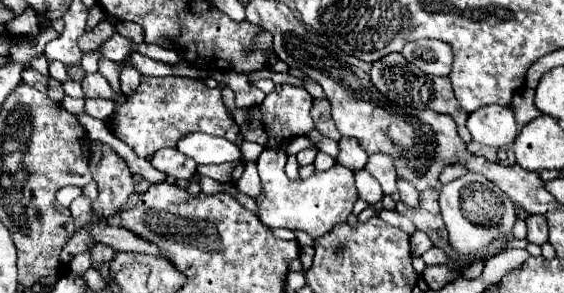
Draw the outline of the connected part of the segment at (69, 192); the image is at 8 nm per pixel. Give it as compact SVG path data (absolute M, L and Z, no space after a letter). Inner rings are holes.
M68 185L68 187L62 187L62 189L56 193L56 199L58 199L58 203L62 203L64 207L68 207L80 193L82 193L82 189L78 189L78 187L74 187L74 185Z

